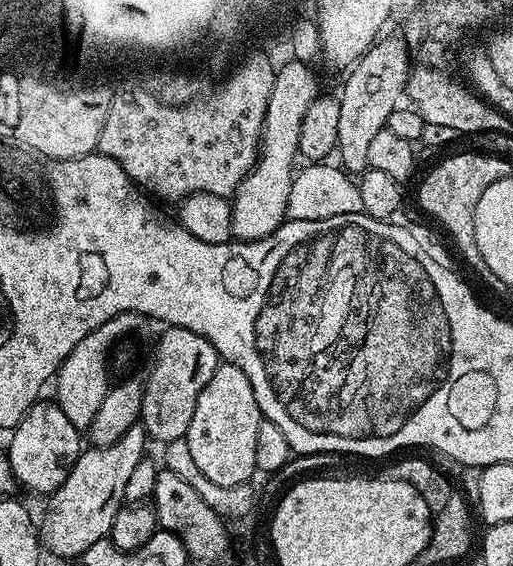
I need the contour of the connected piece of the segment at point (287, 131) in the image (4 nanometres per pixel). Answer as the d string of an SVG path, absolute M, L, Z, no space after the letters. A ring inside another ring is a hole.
M289 62L283 67L279 66L274 73L266 119L262 123L264 150L232 196L230 229L233 238L238 241L263 239L287 218L286 206L295 179L294 159L299 158L300 125L304 121L304 113L308 113L308 105L312 105L312 101L320 94L318 79L312 69L314 67L305 62Z

